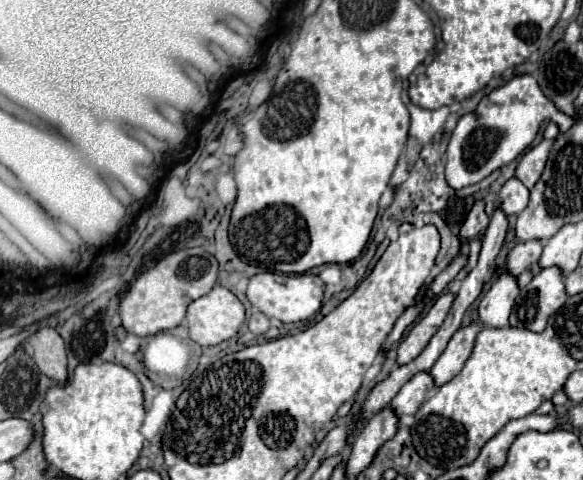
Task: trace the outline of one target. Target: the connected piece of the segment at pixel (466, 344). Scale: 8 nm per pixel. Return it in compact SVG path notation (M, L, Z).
M469 324L469 326L465 326L453 334L451 342L447 344L447 348L443 350L443 354L439 356L439 360L435 362L435 366L429 372L435 386L443 386L455 374L459 374L459 370L463 368L463 362L471 356L479 328L481 328L479 324Z

